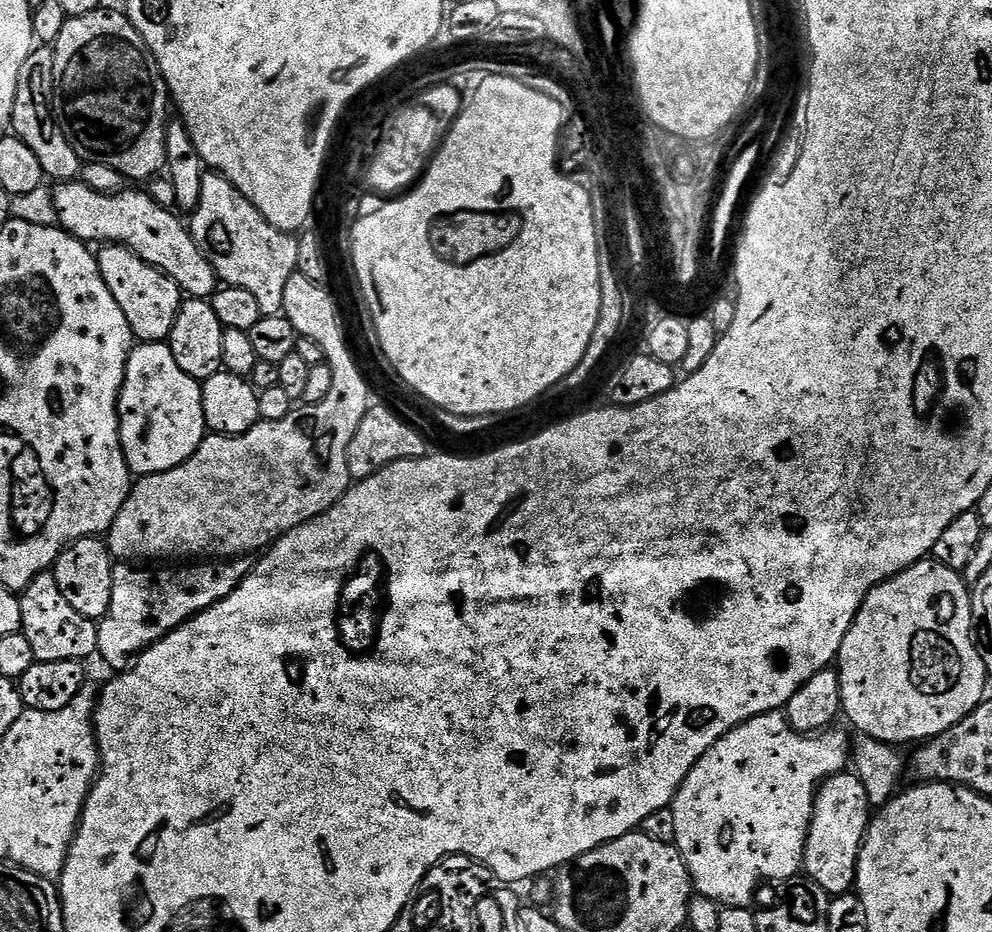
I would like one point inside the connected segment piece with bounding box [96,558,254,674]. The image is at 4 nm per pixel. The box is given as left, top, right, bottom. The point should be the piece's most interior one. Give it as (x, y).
(145, 606)

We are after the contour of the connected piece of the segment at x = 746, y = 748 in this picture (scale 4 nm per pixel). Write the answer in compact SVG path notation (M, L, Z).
M783 711L767 712L764 715L755 716L753 720L748 720L745 724L739 724L737 728L730 730L718 742L714 742L714 746L710 746L710 750L706 750L706 754L702 754L702 758L696 763L694 770L690 770L686 782L682 782L682 786L676 791L676 796L670 805L675 821L676 849L682 854L682 858L690 870L692 887L699 895L710 898L716 904L723 905L725 908L746 908L753 903L751 900L756 896L756 887L763 880L788 882L801 875L804 867L804 851L808 841L809 826L812 821L813 802L816 800L816 790L825 780L845 771L848 766L850 738L844 731L838 729L825 729L823 732L811 736L794 731L789 726L788 719Z

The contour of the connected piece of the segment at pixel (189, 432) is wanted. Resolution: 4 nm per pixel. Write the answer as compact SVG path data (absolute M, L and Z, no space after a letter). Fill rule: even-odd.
M140 342L129 352L124 385L120 391L120 441L128 469L137 477L174 470L198 450L206 435L200 385L201 381L190 378L190 374L174 362L174 354L167 343Z

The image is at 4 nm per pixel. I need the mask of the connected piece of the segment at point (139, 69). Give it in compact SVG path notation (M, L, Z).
M101 6L94 9L90 14L69 18L66 26L62 26L62 34L58 34L54 45L54 78L56 79L56 102L54 105L56 119L63 123L68 133L70 146L80 156L81 161L96 161L113 167L128 182L132 182L132 180L146 180L148 182L153 178L159 177L167 169L166 136L170 123L170 115L168 116L168 108L170 112L168 83L164 81L164 75L150 50L150 46L146 46L142 34L129 22L127 15L123 11L115 12L112 8Z

